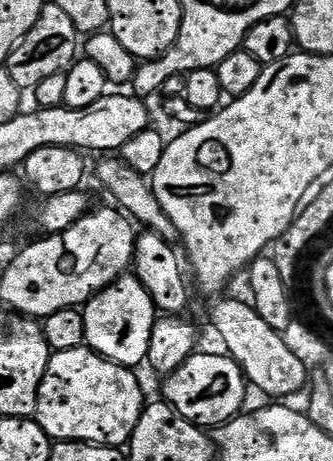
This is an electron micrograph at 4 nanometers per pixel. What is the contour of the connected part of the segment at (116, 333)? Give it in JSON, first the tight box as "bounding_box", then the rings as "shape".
{"bounding_box":[84,274,159,369],"shape":[[[126,274],[118,278],[110,288],[104,288],[92,296],[84,305],[85,344],[94,352],[105,356],[111,362],[121,364],[124,368],[136,369],[137,364],[144,365],[149,358],[151,334],[157,325],[159,313],[151,302],[151,294],[136,276]]]}

